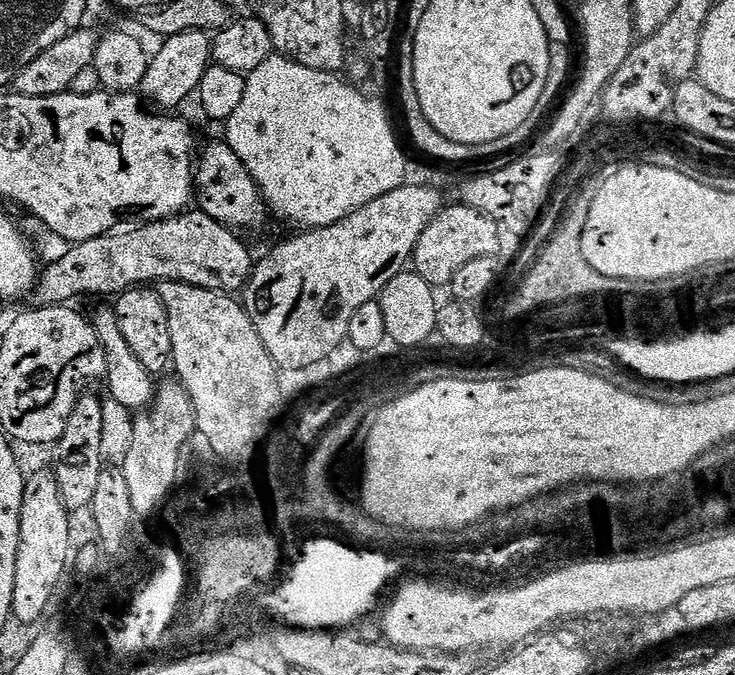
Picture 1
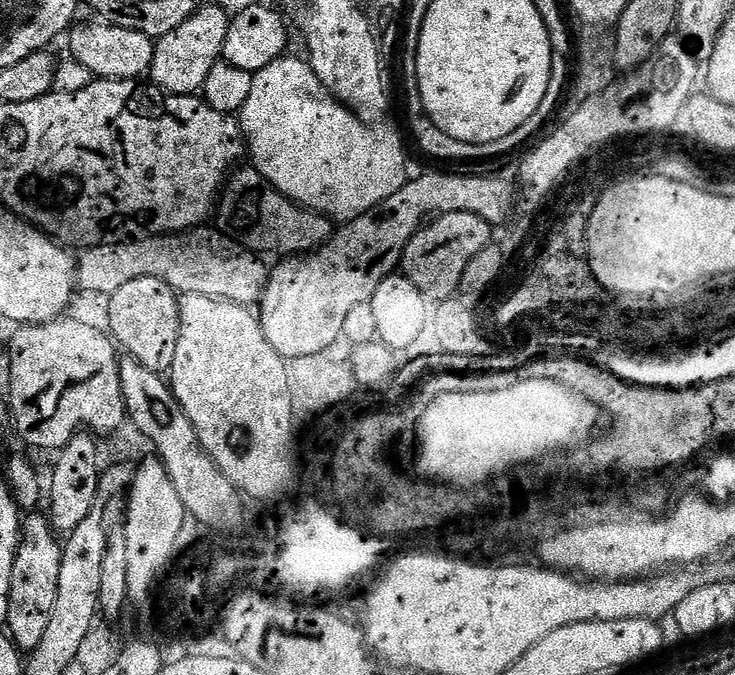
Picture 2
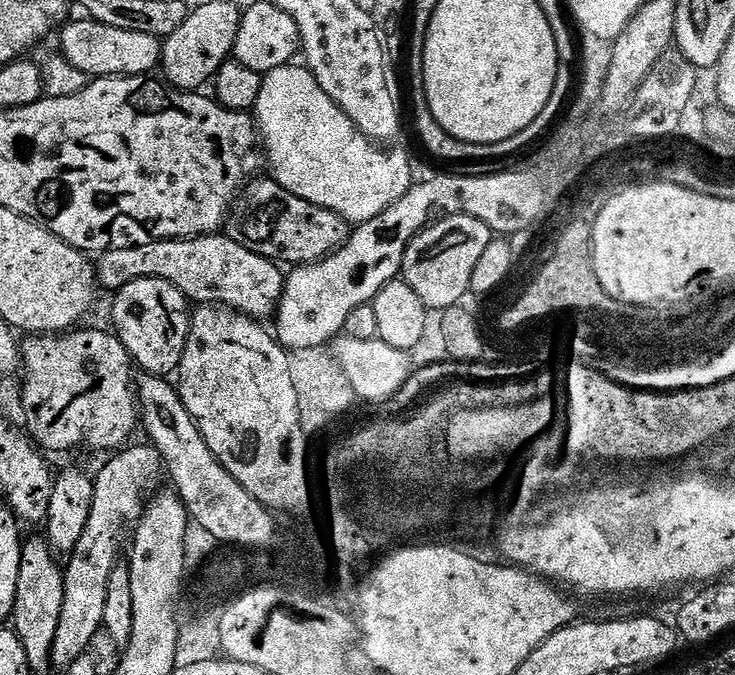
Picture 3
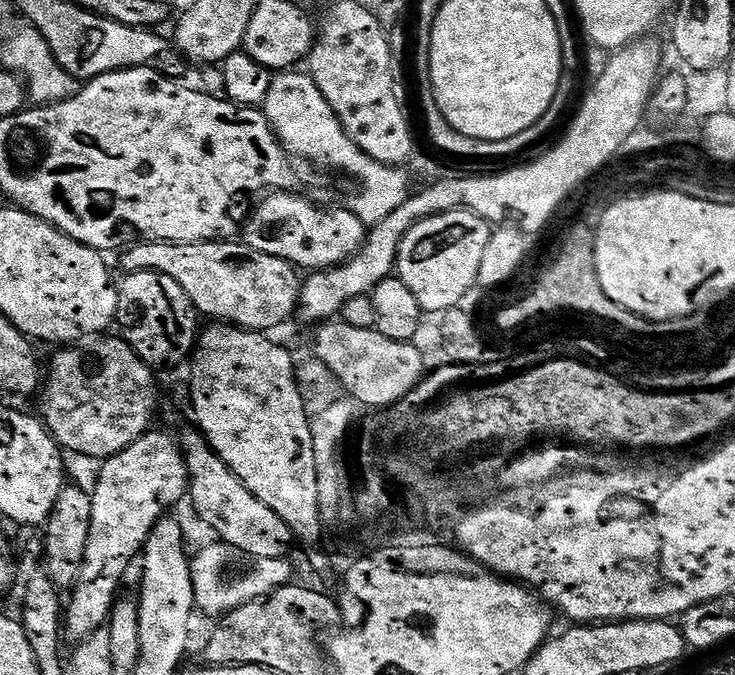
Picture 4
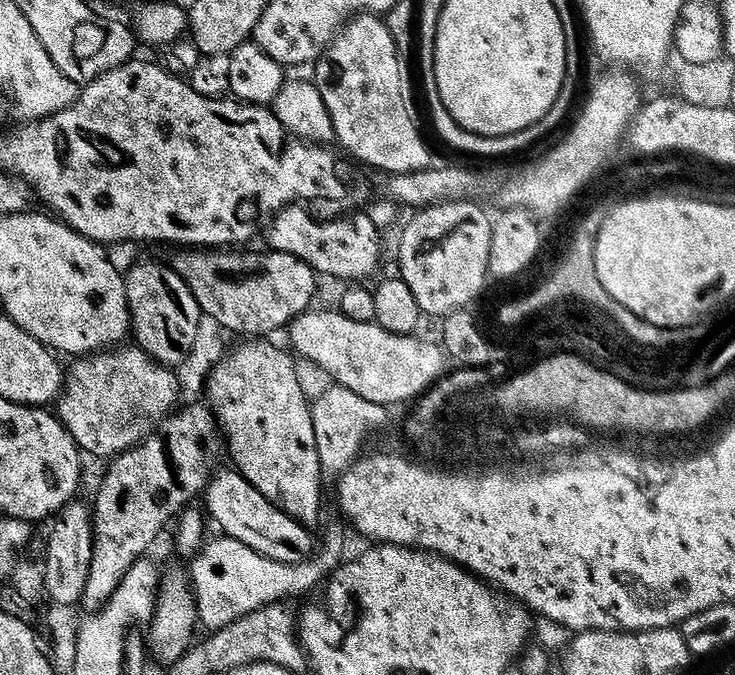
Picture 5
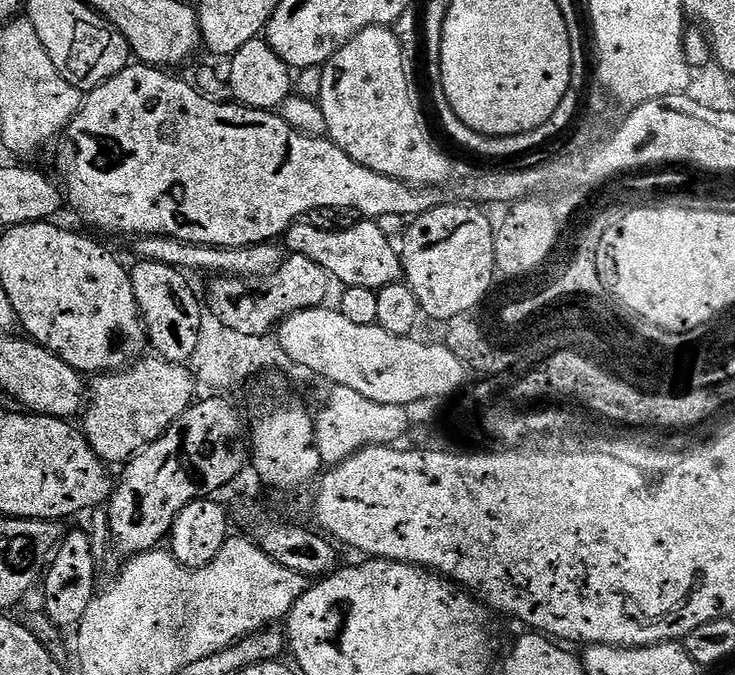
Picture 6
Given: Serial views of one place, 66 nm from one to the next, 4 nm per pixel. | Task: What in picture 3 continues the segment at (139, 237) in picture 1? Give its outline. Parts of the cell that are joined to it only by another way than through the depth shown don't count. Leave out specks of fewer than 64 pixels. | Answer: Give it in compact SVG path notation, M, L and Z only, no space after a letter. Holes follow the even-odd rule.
M205 234L187 240L150 240L138 246L114 246L99 255L97 281L117 292L130 281L158 277L182 290L185 297L199 305L225 306L251 319L273 317L284 291L285 275L275 261L262 258L239 246L224 234Z

